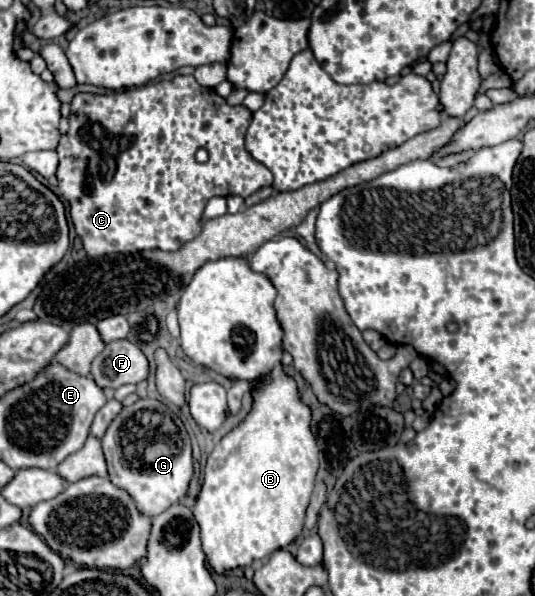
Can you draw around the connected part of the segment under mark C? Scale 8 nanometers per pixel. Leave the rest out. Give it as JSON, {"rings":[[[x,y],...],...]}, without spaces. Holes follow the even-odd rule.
{"rings":[[[175,76],[173,80],[159,80],[153,84],[145,84],[139,88],[129,88],[113,94],[77,94],[71,100],[71,116],[69,116],[69,132],[63,136],[61,144],[57,146],[59,154],[59,168],[57,168],[57,180],[59,180],[59,192],[63,198],[69,202],[69,214],[75,226],[77,236],[83,242],[83,248],[87,256],[105,256],[113,252],[137,252],[137,250],[151,250],[151,248],[161,248],[161,250],[177,250],[185,242],[193,240],[203,226],[203,210],[209,198],[213,196],[231,196],[239,194],[243,198],[251,196],[255,190],[263,186],[273,184],[273,174],[267,166],[257,162],[245,148],[245,132],[251,122],[251,112],[239,104],[239,106],[229,106],[223,96],[219,96],[213,88],[205,88],[197,84],[193,76]],[[199,148],[205,148],[209,152],[207,162],[197,162],[195,152]]]}

